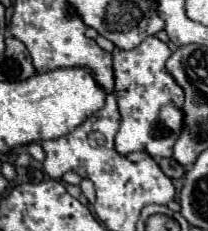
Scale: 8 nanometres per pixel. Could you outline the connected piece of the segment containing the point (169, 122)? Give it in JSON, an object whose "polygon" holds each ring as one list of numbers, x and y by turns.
{"polygon":[[147,36,133,50,113,50,115,94,121,112,121,126,115,136,115,148,119,154,143,150,157,160,173,156,173,146,185,128,185,92,165,68,169,56,169,46,155,36]]}

